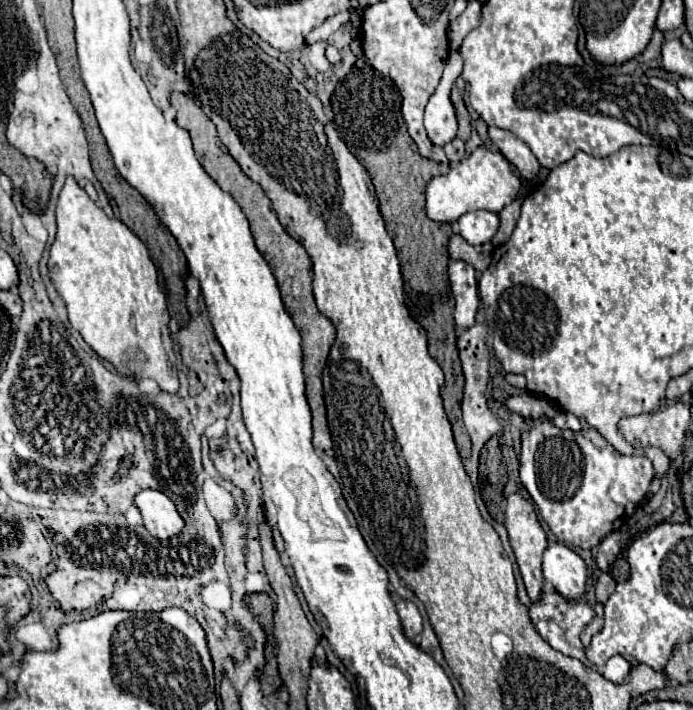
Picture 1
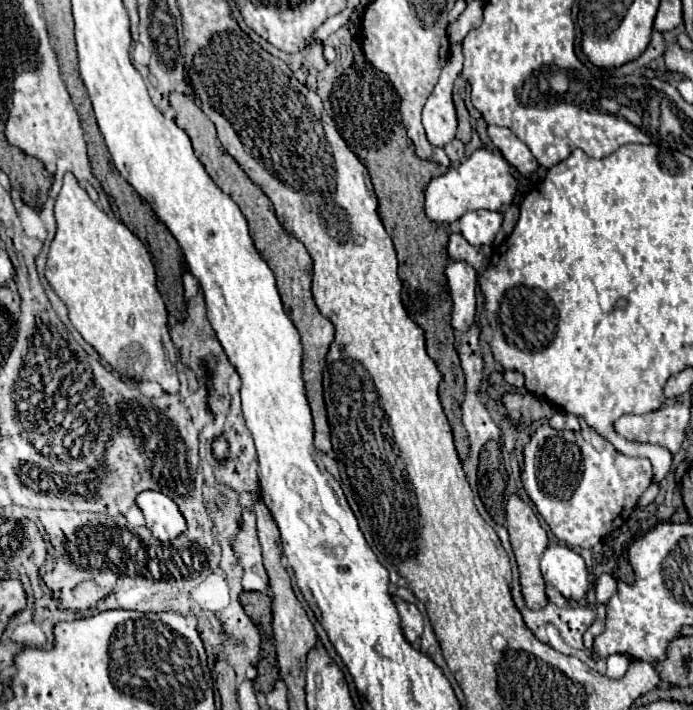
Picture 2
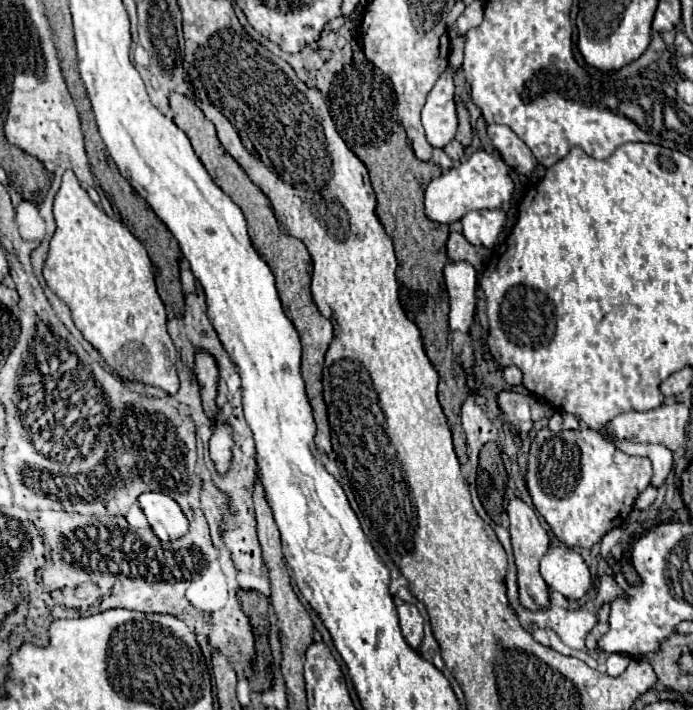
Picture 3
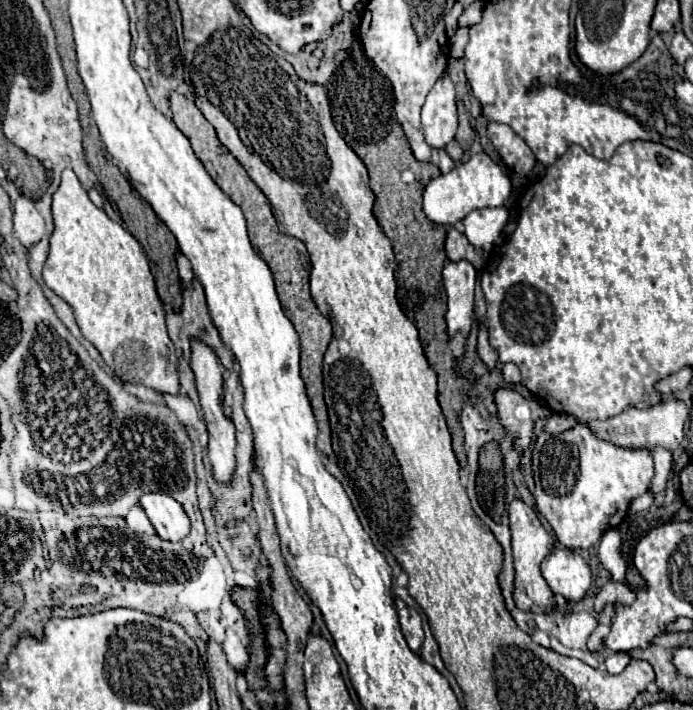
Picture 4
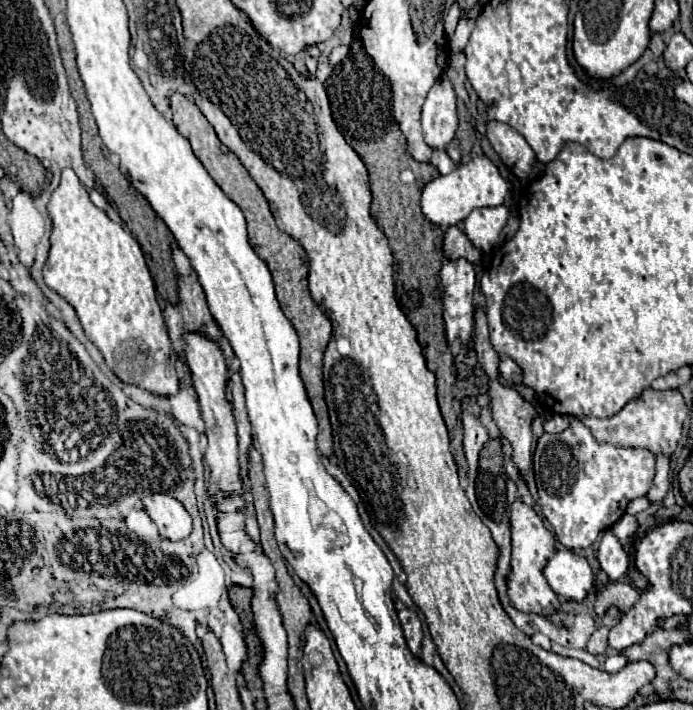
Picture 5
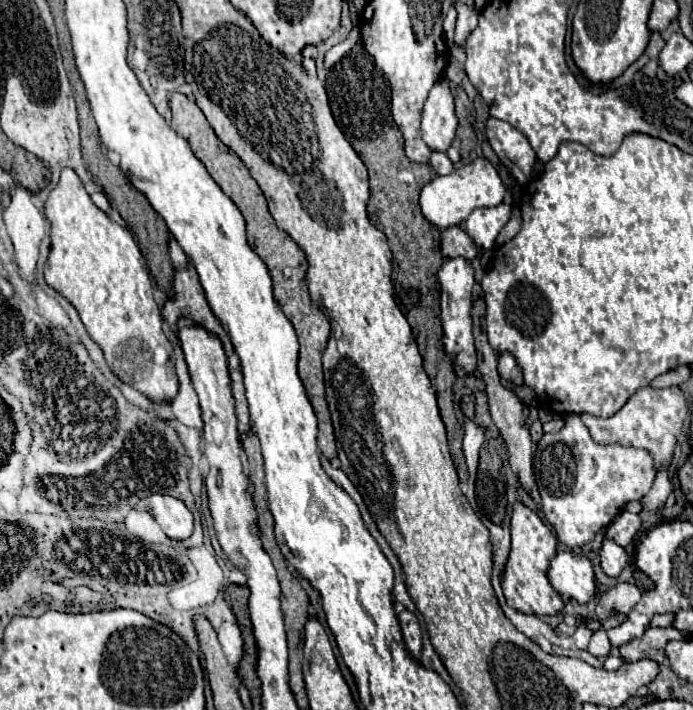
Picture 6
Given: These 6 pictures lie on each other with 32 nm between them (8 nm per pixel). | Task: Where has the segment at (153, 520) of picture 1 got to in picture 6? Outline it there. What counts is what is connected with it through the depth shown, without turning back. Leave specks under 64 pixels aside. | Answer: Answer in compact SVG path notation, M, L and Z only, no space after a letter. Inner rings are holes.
M154 494L148 498L150 514L158 522L158 526L164 530L166 536L174 540L186 540L194 532L192 526L192 512L184 506L182 500L172 496Z

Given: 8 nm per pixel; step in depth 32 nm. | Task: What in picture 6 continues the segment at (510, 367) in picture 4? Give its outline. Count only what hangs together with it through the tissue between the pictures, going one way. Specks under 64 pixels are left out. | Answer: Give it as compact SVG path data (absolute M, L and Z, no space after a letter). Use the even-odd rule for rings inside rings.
M500 352L500 356L498 356L498 374L504 380L516 384L516 386L520 386L524 382L522 380L522 368L518 366L516 358L510 352Z

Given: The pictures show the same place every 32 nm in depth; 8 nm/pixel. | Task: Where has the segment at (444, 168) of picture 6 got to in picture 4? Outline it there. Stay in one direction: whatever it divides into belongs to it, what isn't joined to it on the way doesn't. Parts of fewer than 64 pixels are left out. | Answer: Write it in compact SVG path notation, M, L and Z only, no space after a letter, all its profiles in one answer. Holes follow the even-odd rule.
M432 150L432 162L440 168L442 174L448 174L454 168L452 158L446 154L446 150Z

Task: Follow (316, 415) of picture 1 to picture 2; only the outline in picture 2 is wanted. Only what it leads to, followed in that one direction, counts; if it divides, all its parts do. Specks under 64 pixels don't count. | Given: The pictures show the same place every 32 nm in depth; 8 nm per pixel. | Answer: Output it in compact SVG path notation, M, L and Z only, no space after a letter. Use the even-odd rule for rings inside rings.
M170 94L170 106L176 112L176 124L186 130L186 134L192 140L194 152L198 156L198 160L204 164L206 172L210 174L210 178L228 194L232 196L232 200L240 206L240 210L244 212L246 220L248 220L248 228L250 228L250 236L254 240L256 250L260 252L260 256L266 260L266 264L270 266L270 270L276 276L276 286L284 304L286 314L290 316L290 320L294 322L294 326L298 328L300 336L302 336L302 346L304 346L304 356L302 356L302 374L304 374L304 382L306 382L306 396L312 408L312 416L314 416L314 444L318 450L322 452L332 452L332 444L330 444L330 426L326 420L326 406L324 406L322 373L324 370L324 358L326 352L334 340L334 326L328 318L324 318L312 298L310 292L310 280L312 280L312 258L306 252L304 244L300 240L296 240L294 236L286 234L280 226L280 222L276 220L272 202L268 200L268 196L246 176L246 172L238 166L238 162L224 150L224 146L220 144L218 136L216 136L216 128L214 124L206 118L206 114L194 104L194 100L190 96L184 94Z

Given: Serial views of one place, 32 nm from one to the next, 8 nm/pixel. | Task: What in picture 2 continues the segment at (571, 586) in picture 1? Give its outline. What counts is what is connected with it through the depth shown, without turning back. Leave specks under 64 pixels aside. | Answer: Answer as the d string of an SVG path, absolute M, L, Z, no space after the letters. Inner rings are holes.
M550 544L540 560L542 576L564 598L582 600L588 590L588 570L582 556L564 544Z

